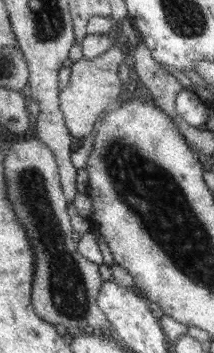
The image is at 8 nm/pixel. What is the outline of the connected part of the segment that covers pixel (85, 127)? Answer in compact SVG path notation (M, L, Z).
M118 44L113 45L103 55L93 59L81 58L73 63L70 80L60 90L60 110L63 112L66 126L70 134L77 139L86 138L88 134L98 127L108 108L117 106L126 92L126 86L119 78L119 65L123 63L126 55Z

